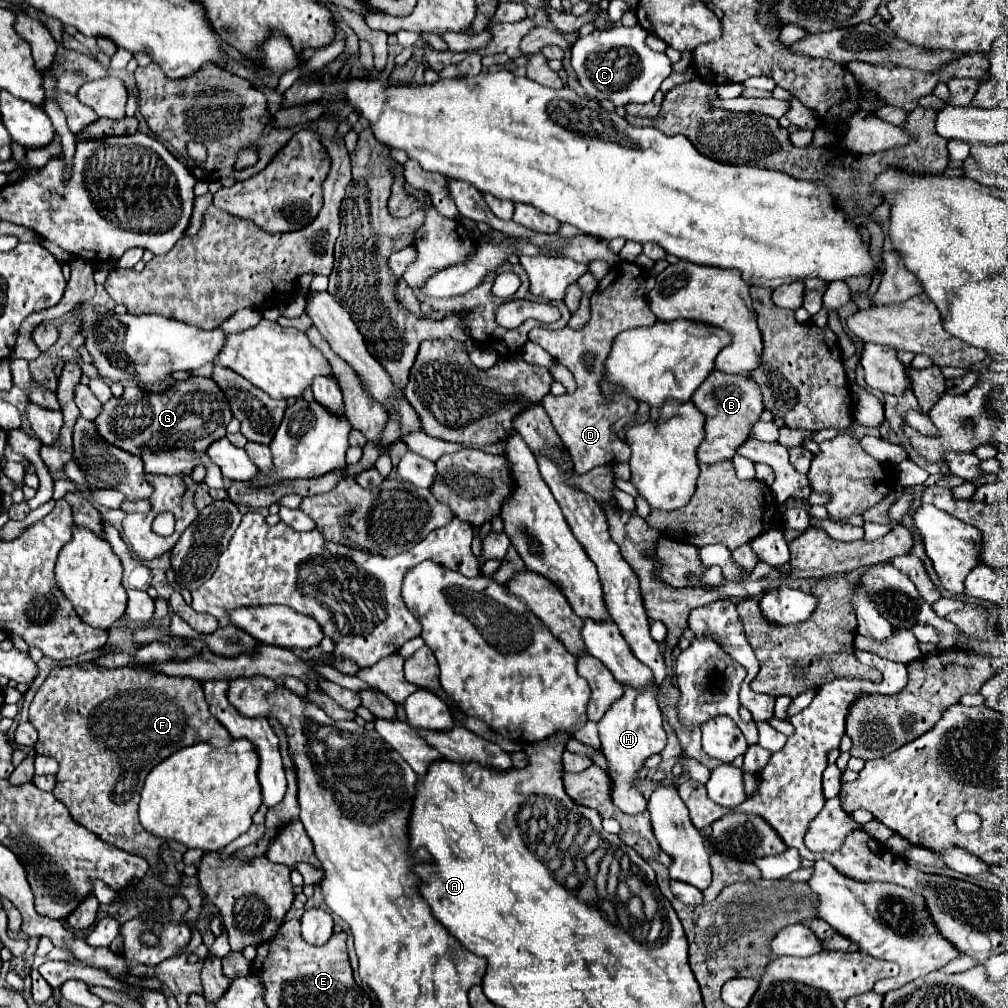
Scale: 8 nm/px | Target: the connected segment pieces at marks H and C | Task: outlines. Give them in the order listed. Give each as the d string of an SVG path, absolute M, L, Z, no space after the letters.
M624 686L624 696L612 704L612 708L598 722L602 754L608 762L608 776L612 782L612 802L626 814L640 814L646 810L646 800L636 786L638 772L644 768L644 762L652 754L660 754L666 746L666 732L662 728L662 714L656 704L658 688L652 686L644 692L638 692L630 686Z
M614 26L610 30L594 30L592 34L578 38L572 46L572 68L588 92L590 98L608 98L614 106L626 106L628 102L646 104L654 98L660 84L670 76L672 62L662 52L654 52L644 44L646 30L642 26Z

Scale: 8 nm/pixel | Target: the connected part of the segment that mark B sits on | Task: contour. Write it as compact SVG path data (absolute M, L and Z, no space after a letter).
M714 370L698 386L698 390L692 394L692 402L702 414L706 414L706 438L698 448L698 462L702 464L714 464L718 460L732 458L736 454L736 448L746 442L752 424L756 424L760 420L760 414L764 412L762 390L754 380L720 370Z

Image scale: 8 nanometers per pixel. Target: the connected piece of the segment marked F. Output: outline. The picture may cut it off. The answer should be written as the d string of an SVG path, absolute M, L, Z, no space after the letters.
M94 662L54 668L30 704L30 724L38 730L38 742L34 746L36 754L52 756L60 764L52 792L68 808L70 816L94 832L100 840L130 854L142 856L152 868L160 866L158 852L164 840L144 830L138 820L140 790L146 776L156 764L186 746L198 742L208 742L210 746L228 746L232 740L226 728L214 716L210 716L198 680L172 678L154 670L110 670Z

